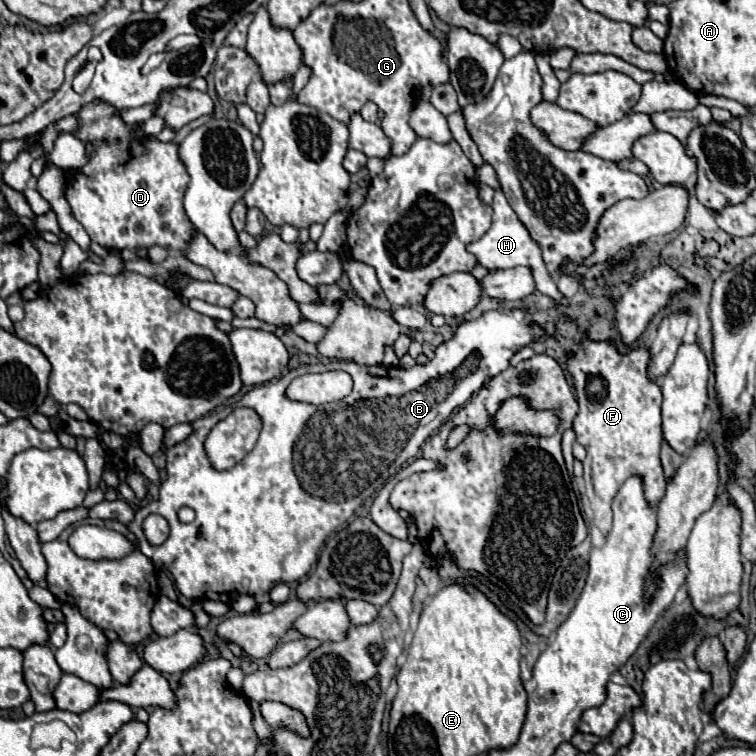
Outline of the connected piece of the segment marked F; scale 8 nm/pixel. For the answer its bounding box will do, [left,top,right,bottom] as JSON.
[569,339,665,535]

